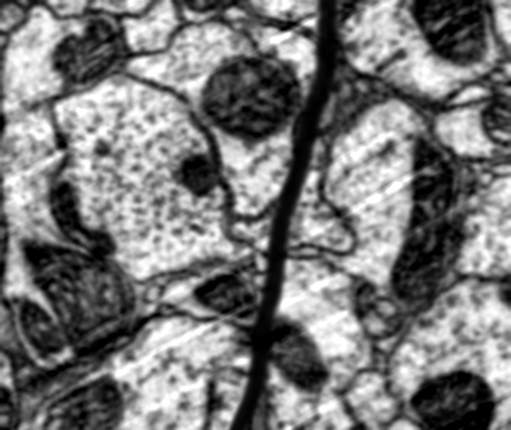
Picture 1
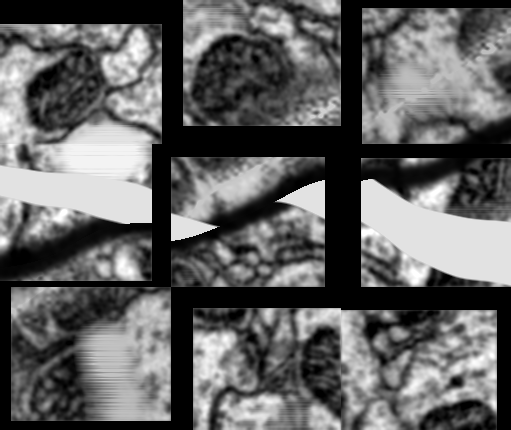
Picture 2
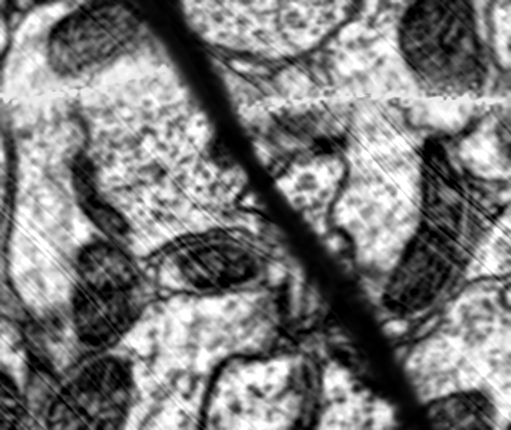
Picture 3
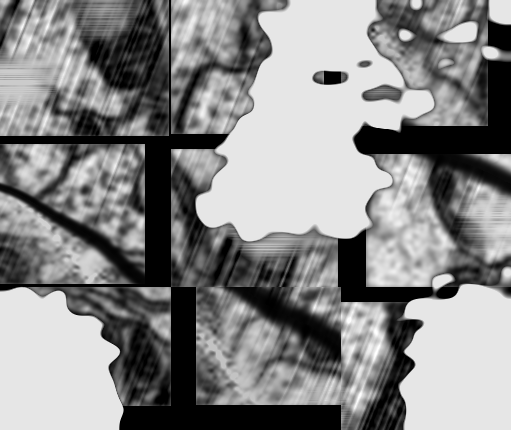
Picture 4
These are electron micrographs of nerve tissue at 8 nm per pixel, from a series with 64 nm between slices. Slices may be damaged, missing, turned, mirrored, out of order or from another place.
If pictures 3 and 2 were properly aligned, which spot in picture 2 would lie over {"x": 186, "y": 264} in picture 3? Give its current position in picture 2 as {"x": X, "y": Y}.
{"x": 135, "y": 257}

